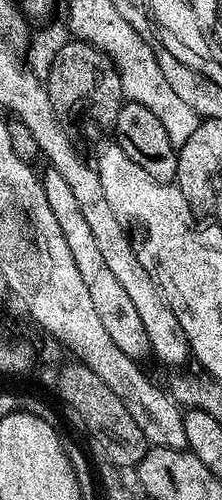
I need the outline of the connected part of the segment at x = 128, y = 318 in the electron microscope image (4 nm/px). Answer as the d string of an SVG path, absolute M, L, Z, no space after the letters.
M52 167L46 168L46 173L42 172L40 178L43 191L47 195L47 207L51 207L51 212L55 214L55 220L63 231L63 239L67 242L71 256L75 258L75 268L79 270L87 292L91 294L95 311L103 323L103 331L111 335L111 343L115 343L115 347L119 347L123 355L134 359L142 359L141 357L145 356L148 358L151 350L147 331L143 328L143 319L139 319L139 311L135 311L127 290L115 280L114 273L103 260L103 254L100 253L88 224L83 220L83 211L71 192L71 183L67 183L67 179L63 179L63 175L59 175L59 171L55 171Z

